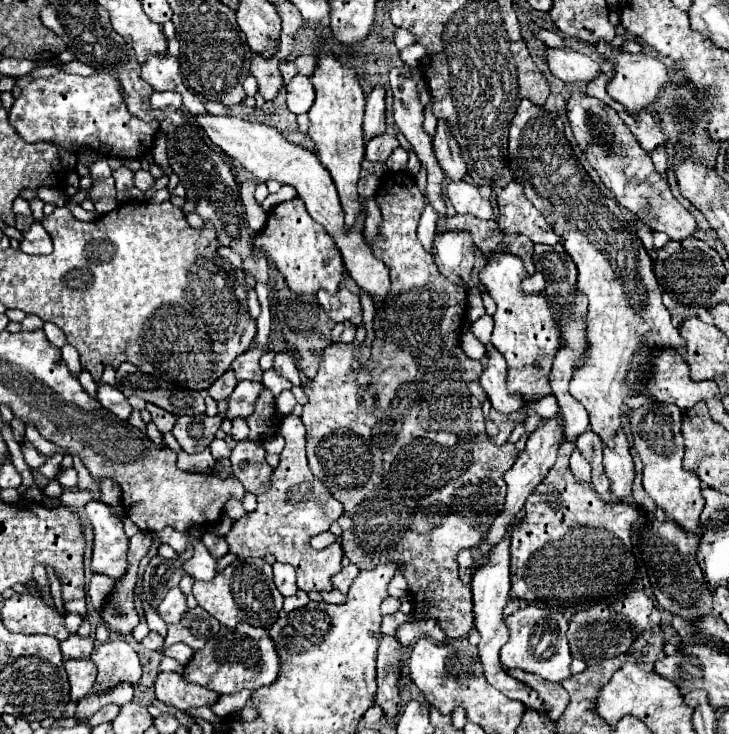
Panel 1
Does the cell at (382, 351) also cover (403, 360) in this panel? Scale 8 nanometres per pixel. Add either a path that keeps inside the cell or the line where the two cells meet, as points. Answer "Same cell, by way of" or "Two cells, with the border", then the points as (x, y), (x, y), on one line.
Same cell, by way of (393, 354)

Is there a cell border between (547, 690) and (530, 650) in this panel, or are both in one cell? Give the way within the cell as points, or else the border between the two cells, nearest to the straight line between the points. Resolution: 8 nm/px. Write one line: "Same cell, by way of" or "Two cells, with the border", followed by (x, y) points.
Two cells, with the border (506, 670), (522, 669), (526, 672), (532, 673), (533, 675), (541, 676), (542, 678), (549, 680), (550, 682), (561, 683)

